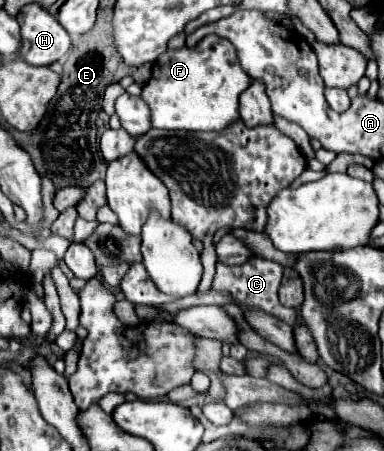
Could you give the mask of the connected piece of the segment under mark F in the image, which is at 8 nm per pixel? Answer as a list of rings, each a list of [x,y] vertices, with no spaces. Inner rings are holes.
[[[206,36],[194,48],[166,50],[152,66],[152,78],[142,86],[142,98],[150,106],[152,126],[164,130],[212,130],[220,132],[238,118],[238,96],[248,88],[250,76],[238,64],[234,46],[220,36]]]

